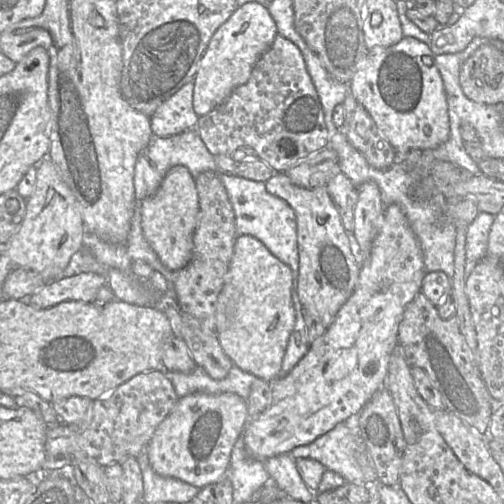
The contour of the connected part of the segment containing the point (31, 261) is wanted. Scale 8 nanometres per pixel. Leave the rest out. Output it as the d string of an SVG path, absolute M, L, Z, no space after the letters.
M45 158L37 165L36 185L27 199L21 227L2 248L15 267L33 270L44 276L49 283L63 277L71 257L83 248L85 231L74 194L62 179L55 164Z

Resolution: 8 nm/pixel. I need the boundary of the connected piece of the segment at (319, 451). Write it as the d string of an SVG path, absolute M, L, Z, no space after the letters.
M345 422L338 423L313 442L294 448L290 452L290 456L295 460L298 458L314 459L320 462L327 470L338 473L346 482L367 483L377 481L374 462L360 435L359 425L357 429L352 429Z

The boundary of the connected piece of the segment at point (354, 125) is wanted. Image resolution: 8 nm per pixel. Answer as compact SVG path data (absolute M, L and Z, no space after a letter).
M358 103L349 126L343 129L348 142L375 169L385 170L397 162L398 154L383 138L366 109Z

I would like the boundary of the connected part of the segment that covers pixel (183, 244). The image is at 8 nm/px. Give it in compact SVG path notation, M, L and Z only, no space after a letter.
M182 165L172 167L157 191L140 202L142 232L161 263L170 271L185 267L193 255L193 233L199 211L198 193L193 176Z

